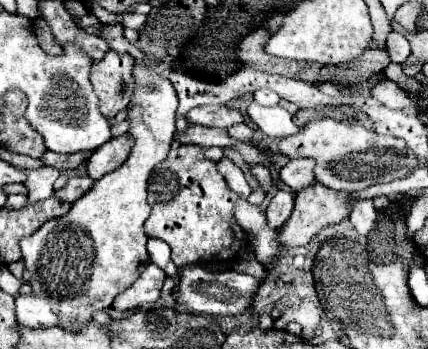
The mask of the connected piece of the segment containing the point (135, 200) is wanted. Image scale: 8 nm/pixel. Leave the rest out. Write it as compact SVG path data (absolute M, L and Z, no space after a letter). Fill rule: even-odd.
M146 54L142 62L134 64L132 78L134 78L134 92L132 100L128 104L128 136L134 140L132 150L126 158L126 162L110 172L108 176L102 176L84 198L76 200L72 204L72 210L56 220L46 222L36 234L24 238L20 242L22 256L26 268L34 269L36 279L37 268L52 268L52 274L58 274L58 298L46 298L39 293L40 286L36 289L36 295L19 295L16 298L16 320L22 326L28 328L52 328L58 326L58 314L74 320L74 322L86 322L90 320L90 314L94 310L104 310L112 306L112 300L124 292L148 266L148 252L146 252L146 240L144 234L144 222L150 216L150 206L146 202L146 186L148 178L158 162L162 162L170 150L170 144L174 140L176 130L176 110L178 110L178 98L172 82L168 82L166 76L158 74L156 68L158 60L152 54Z

